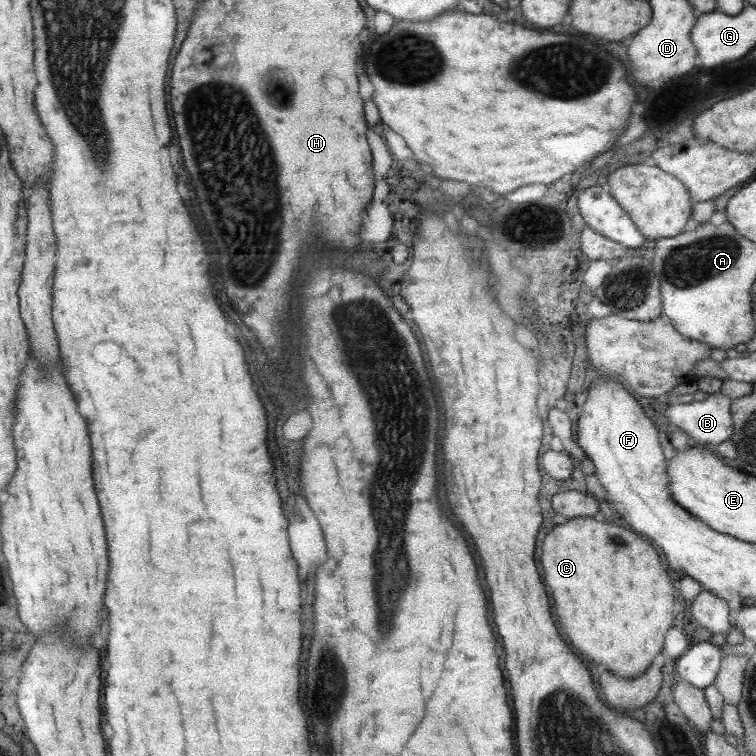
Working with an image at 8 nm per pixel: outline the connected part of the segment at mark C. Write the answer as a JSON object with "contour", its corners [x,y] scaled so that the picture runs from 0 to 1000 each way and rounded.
{"contour":[[[766,683],[751,687],[749,692],[735,693],[720,712],[717,730],[720,770],[730,780],[733,810],[738,815],[735,823],[754,852],[783,873],[802,878],[804,886],[815,889],[817,894],[829,898],[847,894],[865,869],[878,862],[881,837],[892,825],[894,780],[865,722],[854,717],[848,706],[815,692]]]}

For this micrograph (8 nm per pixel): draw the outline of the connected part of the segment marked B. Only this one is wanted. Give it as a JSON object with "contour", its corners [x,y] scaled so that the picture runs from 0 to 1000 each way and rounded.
{"contour":[[[955,519],[942,520],[929,530],[890,530],[880,548],[884,558],[901,566],[913,579],[913,589],[947,593],[971,571],[967,534],[970,526]]]}

